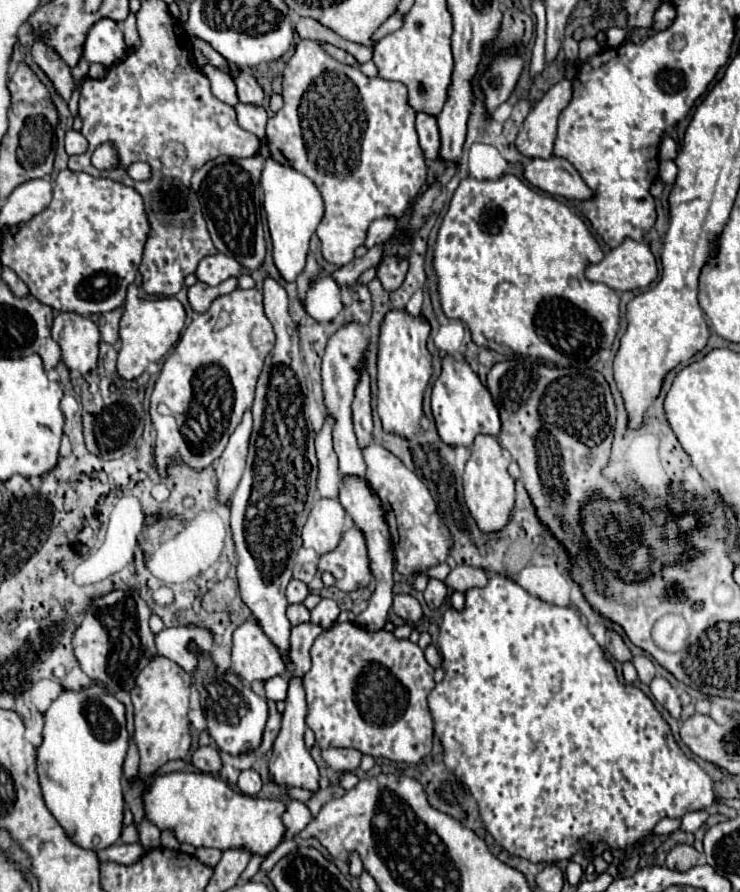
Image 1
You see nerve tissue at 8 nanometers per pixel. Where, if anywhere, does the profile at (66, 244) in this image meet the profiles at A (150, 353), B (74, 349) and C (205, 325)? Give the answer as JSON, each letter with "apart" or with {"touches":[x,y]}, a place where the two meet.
{"A":{"touches":[125,294]},"B":{"touches":[73,312]},"C":"apart"}

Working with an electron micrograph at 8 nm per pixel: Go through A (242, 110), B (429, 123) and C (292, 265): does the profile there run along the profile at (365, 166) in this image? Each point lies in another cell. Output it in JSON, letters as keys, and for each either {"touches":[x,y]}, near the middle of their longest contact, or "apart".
{"A":{"touches":[265,127]},"B":{"touches":[418,138]},"C":{"touches":[318,192]}}

